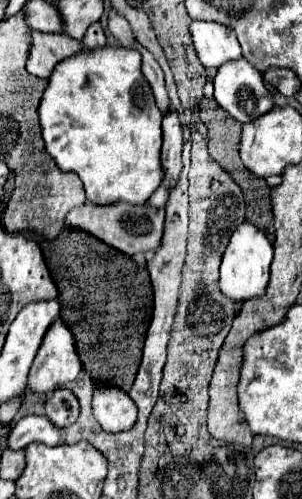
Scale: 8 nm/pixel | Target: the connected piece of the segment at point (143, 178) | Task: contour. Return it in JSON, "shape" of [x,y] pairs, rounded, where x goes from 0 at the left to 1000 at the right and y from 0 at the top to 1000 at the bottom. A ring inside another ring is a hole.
{"shape":[[[351,90],[305,102],[265,102],[258,110],[225,114],[185,130],[132,198],[126,230],[152,303],[205,343],[238,343],[272,359],[285,399],[298,407],[344,411],[377,403],[424,403],[437,411],[477,411],[543,359],[530,335],[536,230],[510,206],[503,178],[470,150],[464,126],[464,106],[417,94]]]}

